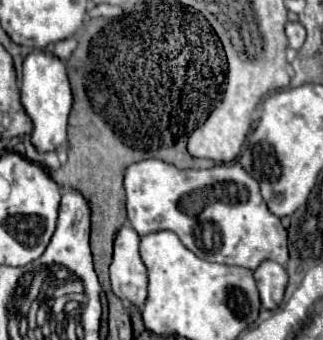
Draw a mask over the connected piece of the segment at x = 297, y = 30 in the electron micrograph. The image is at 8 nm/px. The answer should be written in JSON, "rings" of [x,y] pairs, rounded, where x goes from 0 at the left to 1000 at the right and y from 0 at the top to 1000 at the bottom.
{"rings":[[[895,62],[882,74],[882,97],[889,97],[889,115],[895,115],[895,138],[926,144],[938,132],[938,121],[944,121],[944,79],[926,62]]]}

